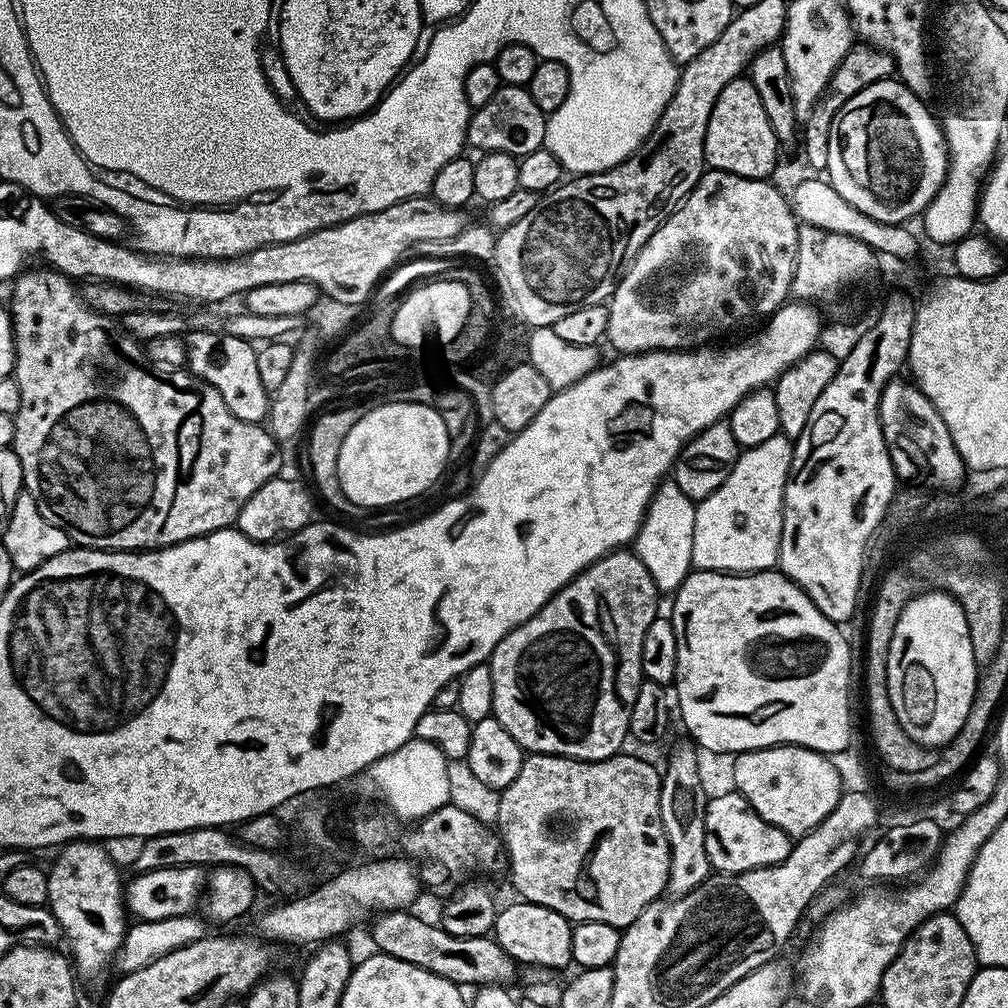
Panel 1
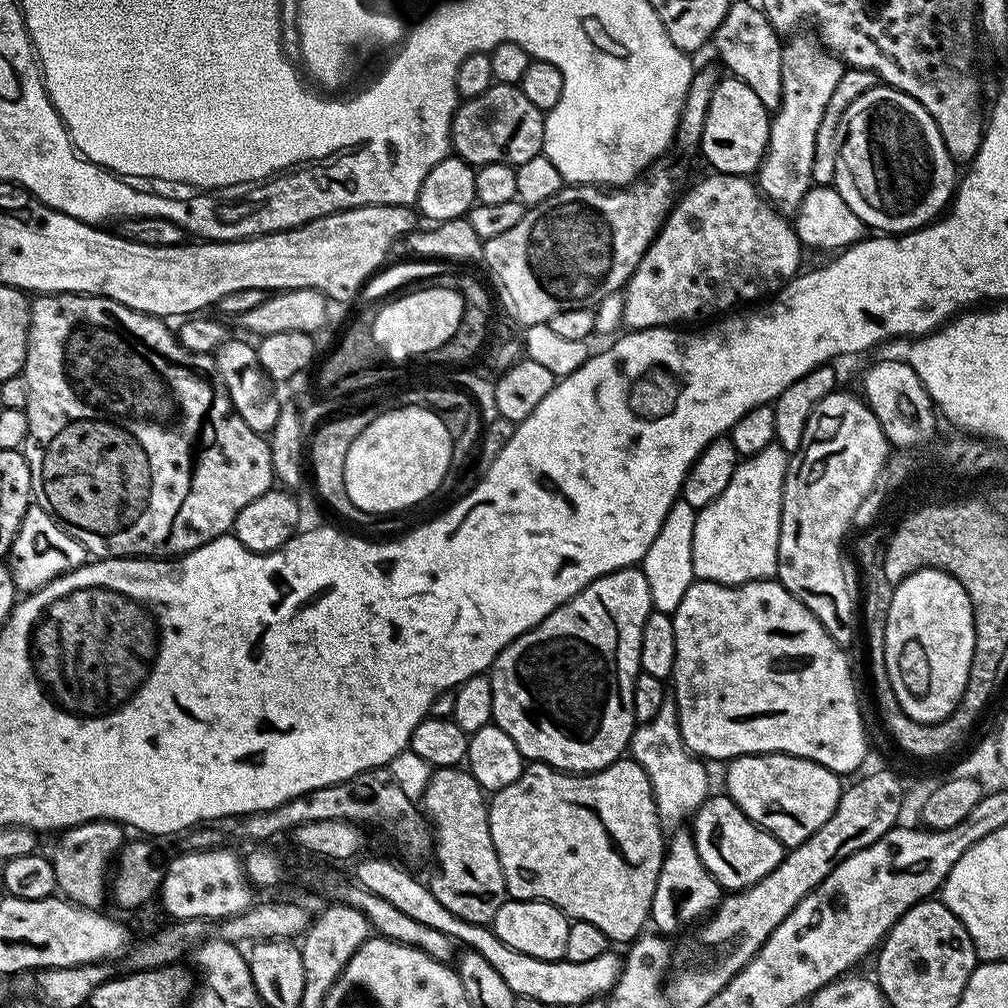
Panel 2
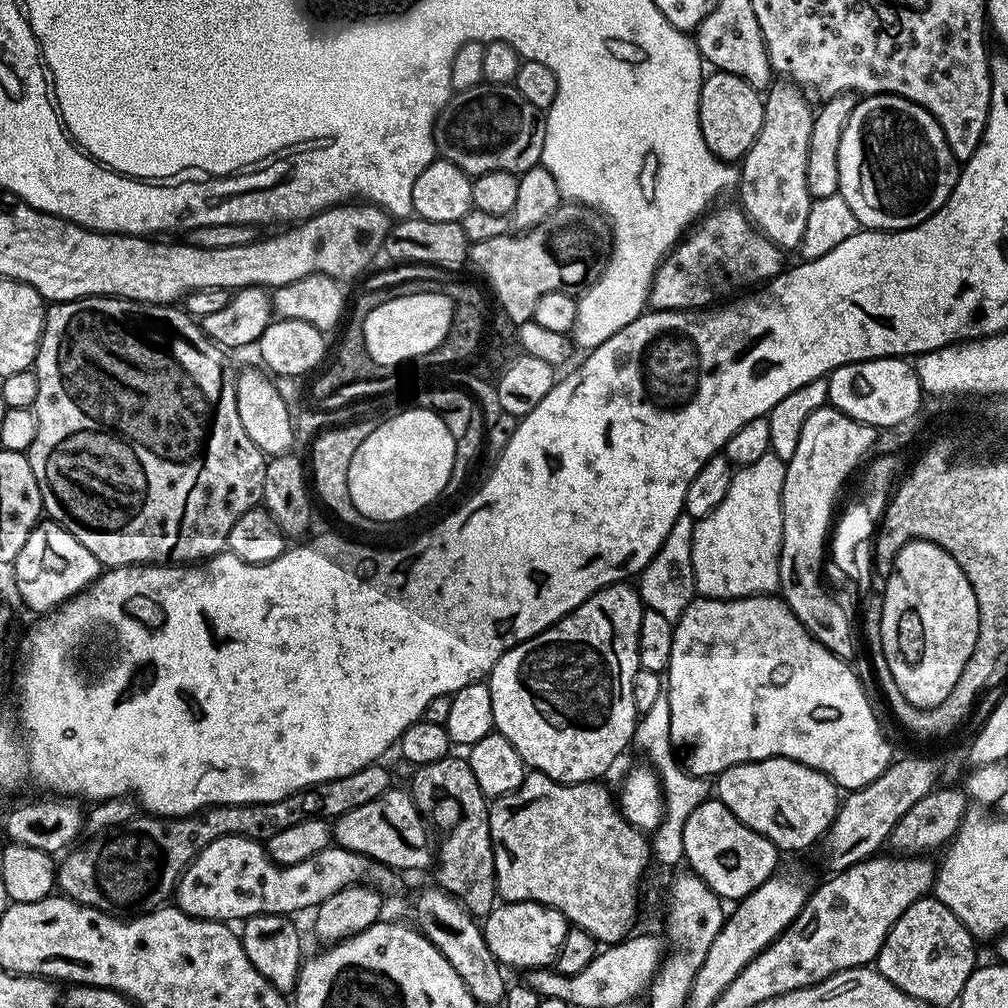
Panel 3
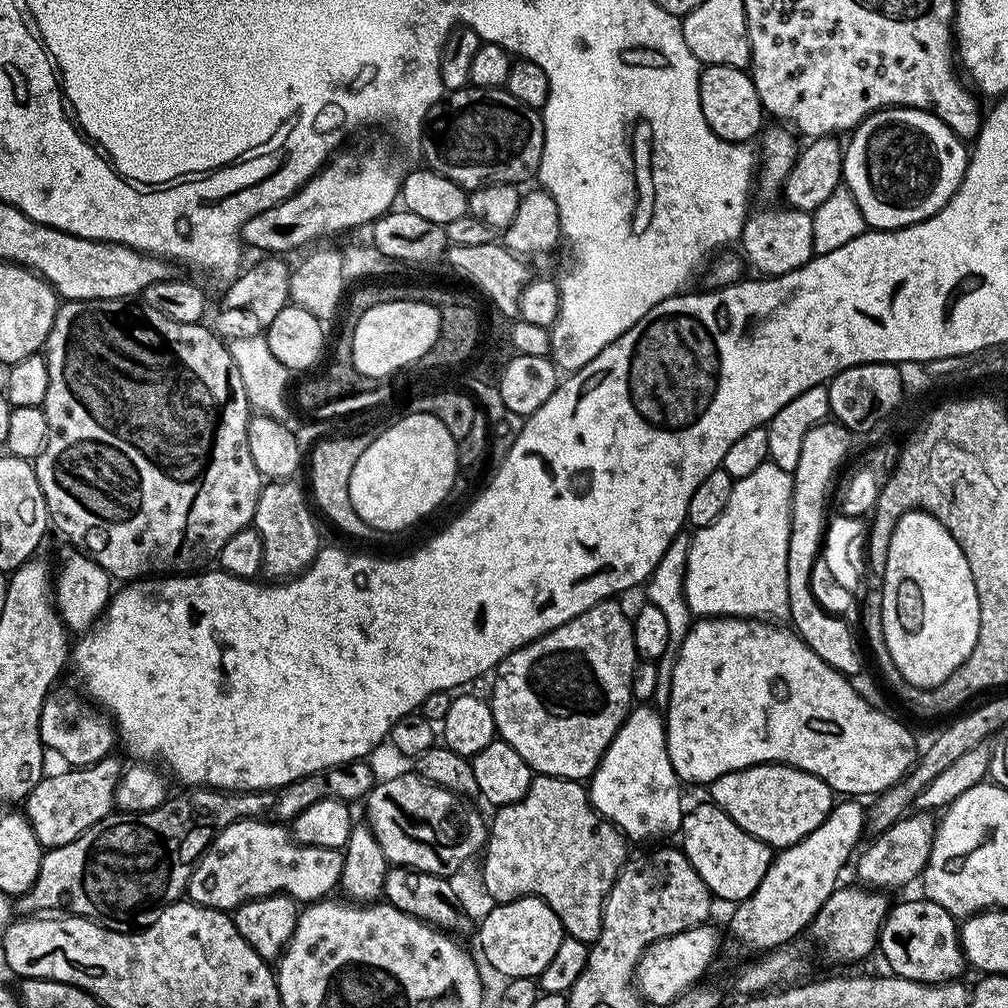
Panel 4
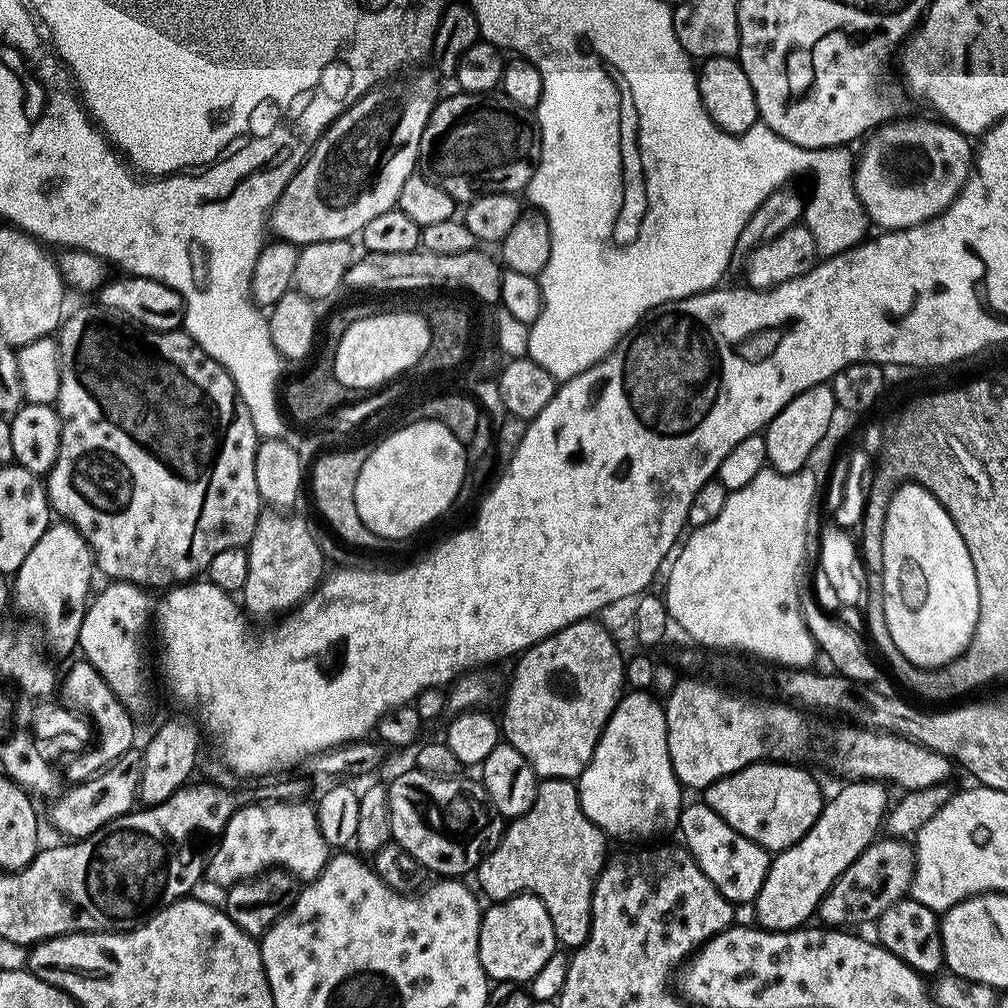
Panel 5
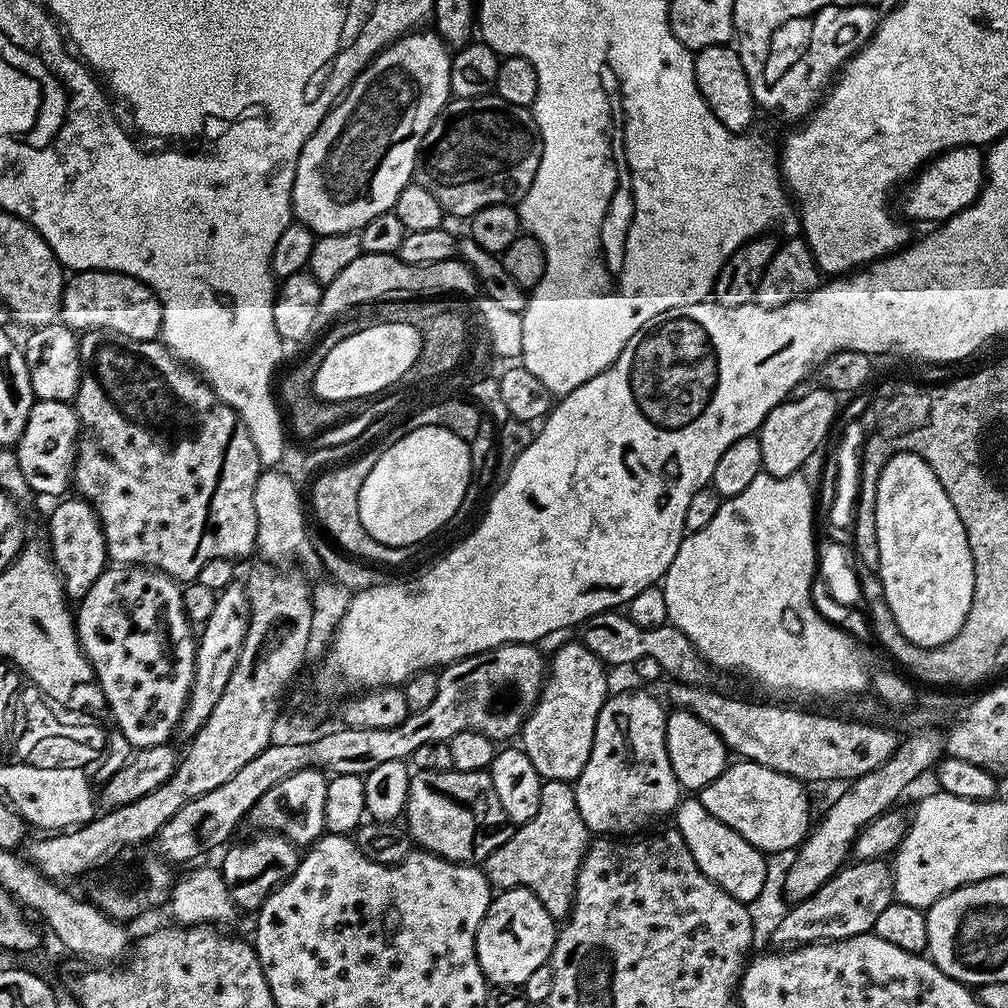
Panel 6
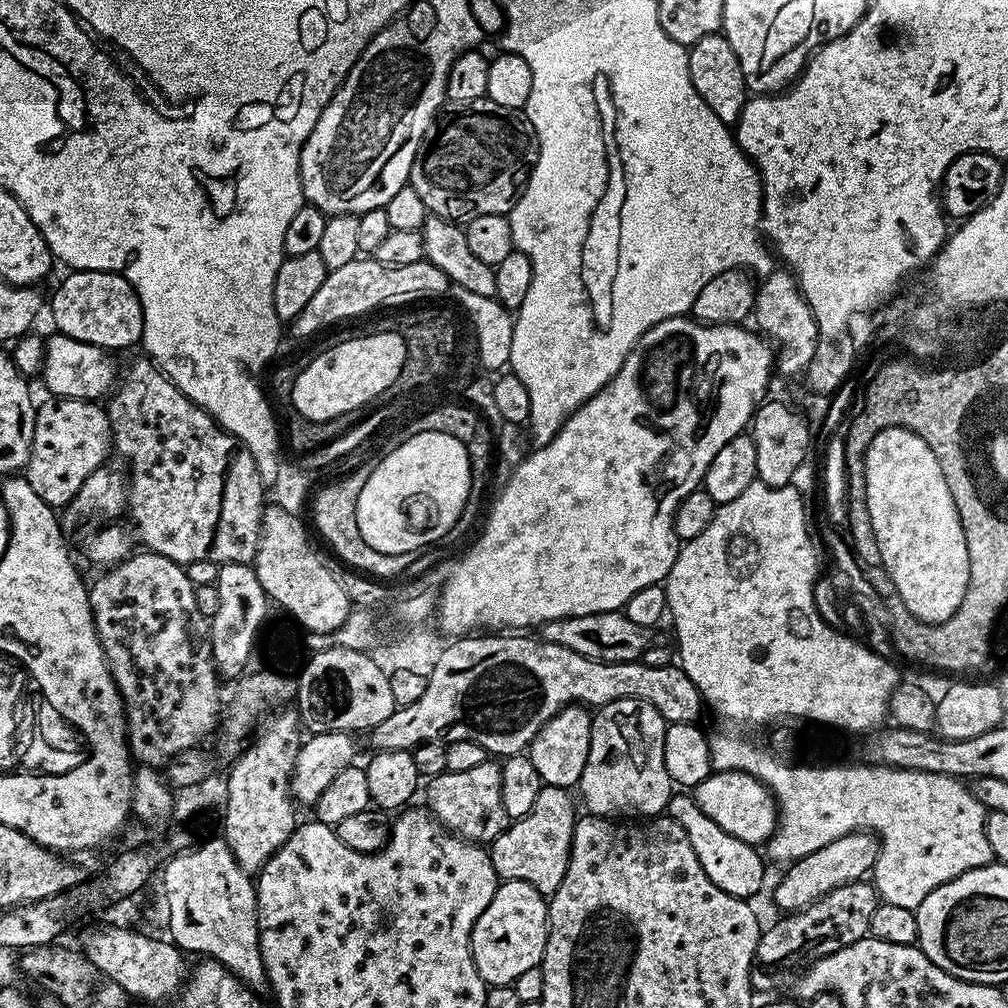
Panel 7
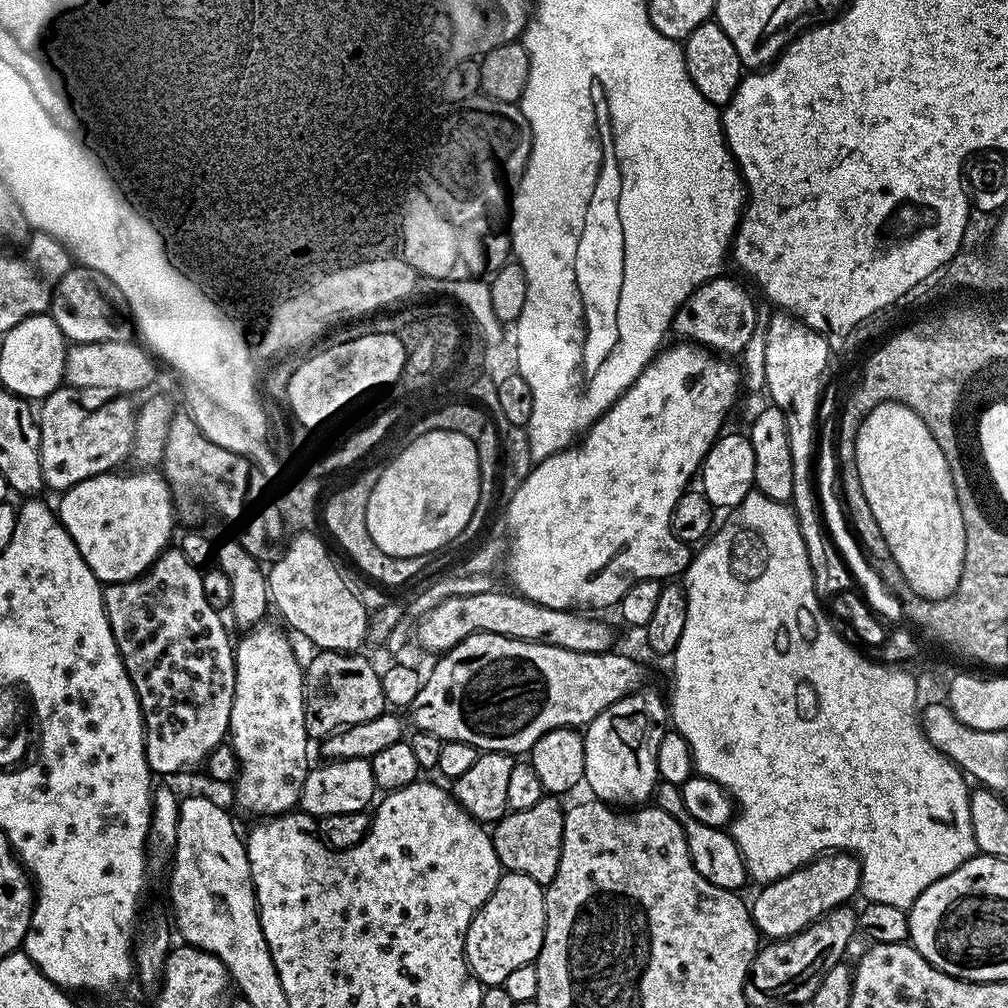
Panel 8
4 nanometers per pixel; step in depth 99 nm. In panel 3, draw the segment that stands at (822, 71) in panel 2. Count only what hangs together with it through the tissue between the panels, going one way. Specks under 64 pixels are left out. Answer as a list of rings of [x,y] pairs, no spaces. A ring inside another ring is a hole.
[[[791,82],[773,83],[763,97],[764,113],[762,114],[762,130],[758,130],[758,138],[754,146],[745,154],[738,168],[739,207],[752,223],[753,228],[774,242],[781,250],[799,249],[806,229],[806,220],[810,215],[813,198],[806,186],[806,154],[810,154],[810,130],[814,108],[808,105],[809,97],[797,85]]]

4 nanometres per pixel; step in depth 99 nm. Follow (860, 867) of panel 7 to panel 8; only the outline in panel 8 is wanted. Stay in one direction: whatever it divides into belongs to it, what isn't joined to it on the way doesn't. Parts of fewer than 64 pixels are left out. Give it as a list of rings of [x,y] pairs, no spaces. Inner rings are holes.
[[[836,850],[831,854],[817,855],[815,860],[804,865],[803,868],[795,868],[790,874],[786,874],[777,880],[771,880],[769,884],[763,885],[753,900],[750,900],[750,911],[752,923],[756,925],[756,931],[761,937],[772,940],[785,940],[788,936],[798,934],[804,928],[808,928],[816,920],[820,920],[828,912],[847,905],[852,895],[859,893],[862,888],[862,873],[860,861],[855,855],[844,850]]]

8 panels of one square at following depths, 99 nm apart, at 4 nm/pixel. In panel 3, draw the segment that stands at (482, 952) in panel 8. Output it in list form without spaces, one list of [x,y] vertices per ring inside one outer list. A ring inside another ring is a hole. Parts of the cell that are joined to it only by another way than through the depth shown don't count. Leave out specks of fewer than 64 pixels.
[[[523,900],[517,904],[504,902],[493,908],[483,917],[482,927],[490,954],[494,954],[502,966],[535,970],[547,968],[555,961],[562,946],[562,938],[566,938],[570,925],[557,908]]]

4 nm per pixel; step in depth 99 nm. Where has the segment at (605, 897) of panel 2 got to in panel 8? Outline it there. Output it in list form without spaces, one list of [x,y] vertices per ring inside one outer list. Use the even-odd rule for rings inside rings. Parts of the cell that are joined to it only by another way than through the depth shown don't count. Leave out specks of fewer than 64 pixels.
[[[545,794],[526,810],[509,811],[495,825],[496,832],[494,828],[491,833],[492,845],[496,848],[501,865],[507,871],[521,872],[534,878],[542,886],[554,878],[562,850],[565,805],[556,800],[559,799],[555,795]]]

